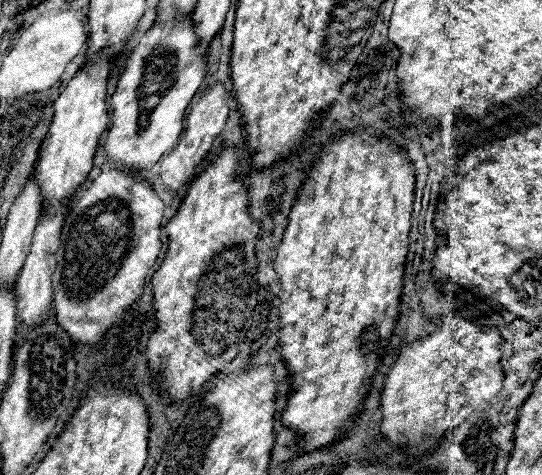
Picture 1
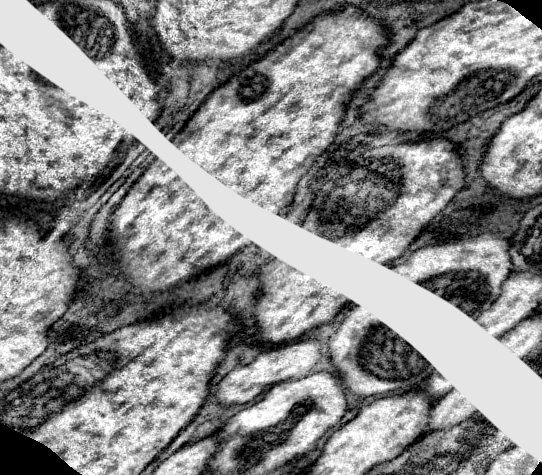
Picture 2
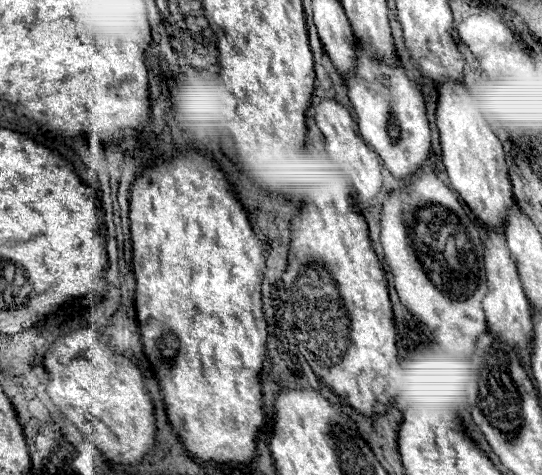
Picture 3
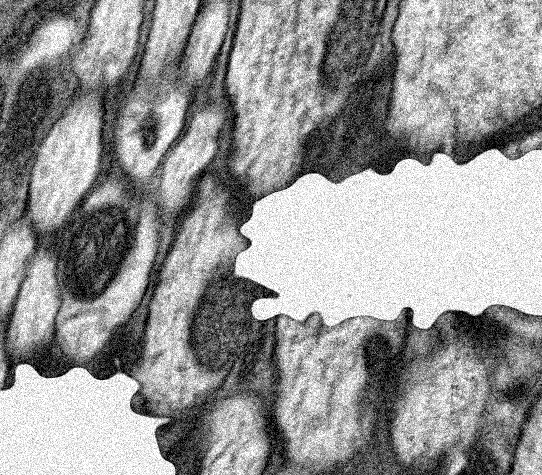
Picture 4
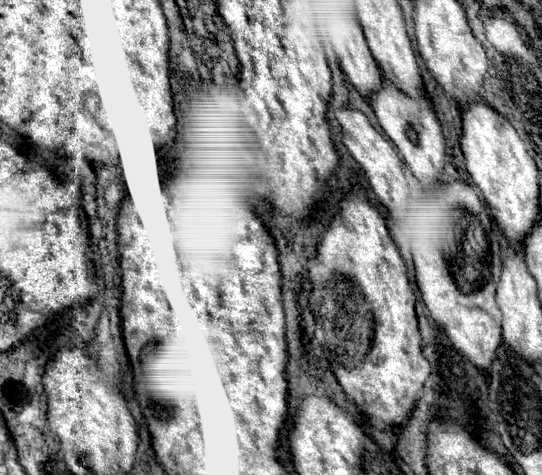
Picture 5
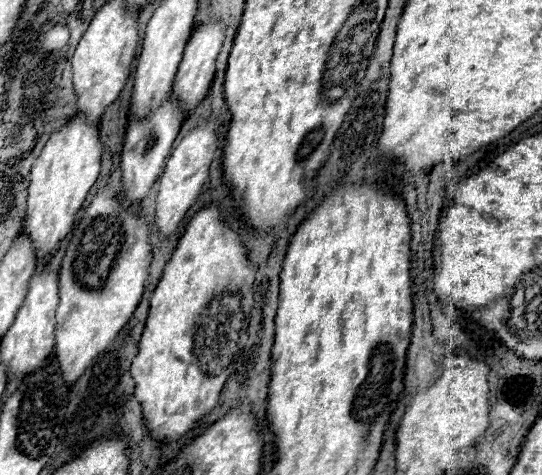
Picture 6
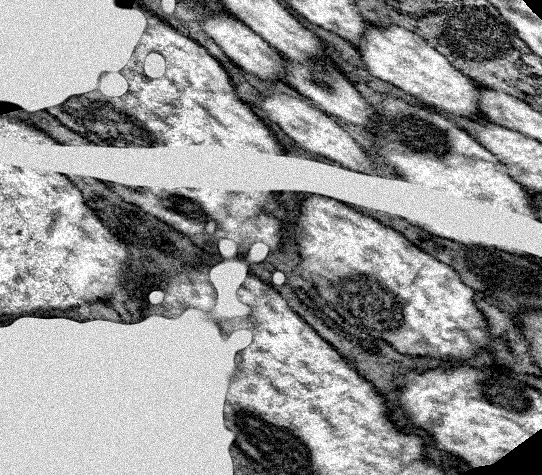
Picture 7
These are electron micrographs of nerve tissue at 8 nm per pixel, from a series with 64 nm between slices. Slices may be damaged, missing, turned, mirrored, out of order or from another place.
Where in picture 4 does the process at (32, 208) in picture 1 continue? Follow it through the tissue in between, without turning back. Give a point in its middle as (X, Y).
(17, 249)

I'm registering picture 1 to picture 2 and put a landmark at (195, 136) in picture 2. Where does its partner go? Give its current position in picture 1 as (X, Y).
(390, 271)

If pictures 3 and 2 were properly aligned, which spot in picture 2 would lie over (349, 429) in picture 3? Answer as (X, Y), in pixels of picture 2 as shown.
(452, 115)

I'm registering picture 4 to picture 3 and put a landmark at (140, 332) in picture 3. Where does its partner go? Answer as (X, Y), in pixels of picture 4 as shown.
(401, 332)

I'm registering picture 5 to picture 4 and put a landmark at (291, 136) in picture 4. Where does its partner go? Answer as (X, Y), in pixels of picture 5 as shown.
(268, 132)

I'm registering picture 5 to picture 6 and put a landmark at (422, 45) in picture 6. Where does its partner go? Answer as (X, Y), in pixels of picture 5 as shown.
(137, 41)

